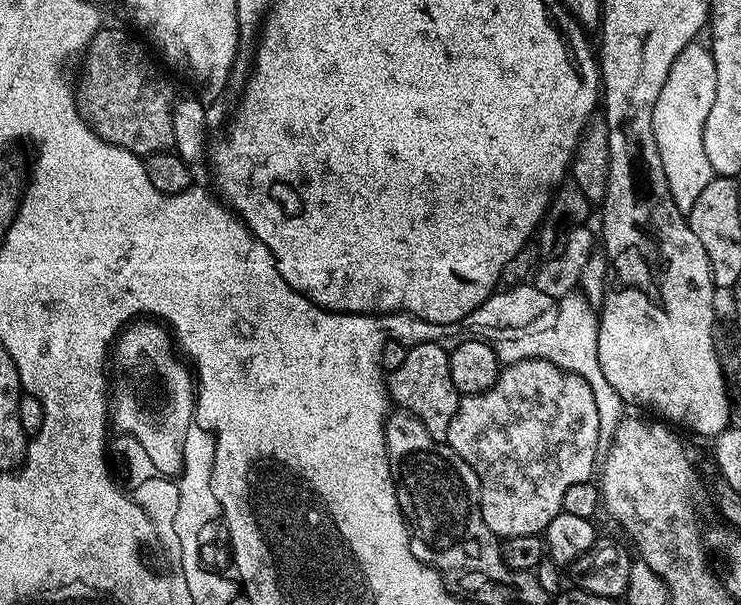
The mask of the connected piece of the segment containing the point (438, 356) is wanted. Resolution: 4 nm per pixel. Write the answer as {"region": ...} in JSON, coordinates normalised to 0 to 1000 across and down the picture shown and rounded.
{"region":[[[567,569],[552,574],[548,592],[537,612],[522,617],[521,648],[536,676],[559,684],[580,724],[599,731],[605,726],[605,706],[621,669],[621,646],[607,625],[606,580],[588,569]]]}

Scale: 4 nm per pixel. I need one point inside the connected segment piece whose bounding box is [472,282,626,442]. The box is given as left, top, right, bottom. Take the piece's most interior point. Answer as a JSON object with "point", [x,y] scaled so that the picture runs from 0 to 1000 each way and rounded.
{"point":[709,536]}

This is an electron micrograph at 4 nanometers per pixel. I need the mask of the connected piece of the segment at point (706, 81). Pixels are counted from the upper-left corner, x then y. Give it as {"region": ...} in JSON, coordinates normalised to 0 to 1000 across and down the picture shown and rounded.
{"region":[[[935,69],[910,96],[910,109],[904,109],[904,122],[899,122],[899,142],[893,142],[888,169],[883,169],[883,235],[888,235],[893,255],[904,321],[915,347],[924,354],[964,294],[958,261],[953,261],[953,241],[947,241],[947,215],[953,195],[958,195],[958,175],[964,175],[964,149],[969,149],[969,116],[961,88],[945,69]]]}

